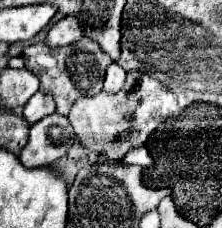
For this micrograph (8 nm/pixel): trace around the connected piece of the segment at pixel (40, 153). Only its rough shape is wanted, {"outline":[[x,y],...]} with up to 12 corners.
{"outline":[[46,116],[30,128],[20,162],[50,166],[76,134],[68,118]]}

